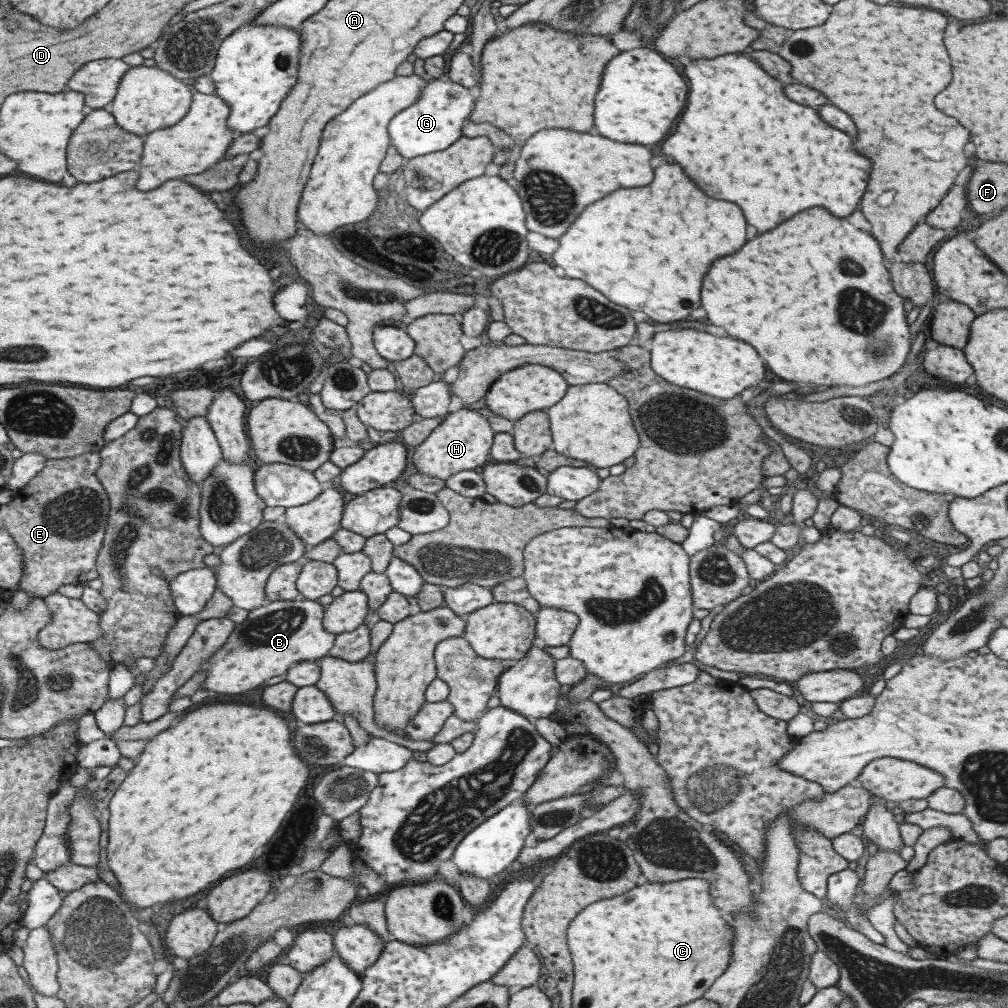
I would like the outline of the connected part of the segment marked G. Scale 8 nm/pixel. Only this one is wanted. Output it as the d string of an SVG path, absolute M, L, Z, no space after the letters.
M445 76L429 77L419 100L397 112L387 125L390 146L403 158L429 155L448 148L462 136L462 125L474 105L474 91L451 82Z

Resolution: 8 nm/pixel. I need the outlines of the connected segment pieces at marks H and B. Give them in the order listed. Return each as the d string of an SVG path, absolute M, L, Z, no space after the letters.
M461 408L456 412L447 413L425 440L415 446L411 462L417 473L445 480L459 471L481 466L489 456L493 436L493 430L484 415L475 410Z
M273 600L249 611L243 622L234 624L226 636L225 643L201 663L198 672L204 672L199 689L206 690L210 695L227 694L241 695L263 685L263 682L275 676L281 676L293 665L303 661L315 661L328 655L332 648L334 636L324 632L322 617L324 608L316 600Z

